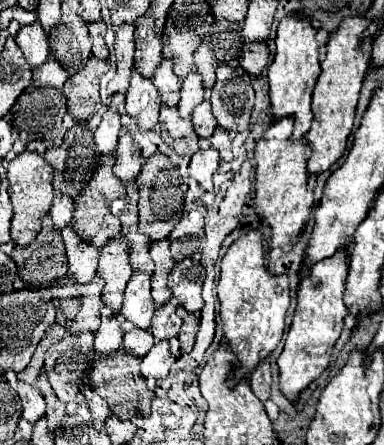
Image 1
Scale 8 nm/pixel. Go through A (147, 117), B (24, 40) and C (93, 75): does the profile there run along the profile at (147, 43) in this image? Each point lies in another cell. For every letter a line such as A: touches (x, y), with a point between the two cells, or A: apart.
A: touches (141, 74)
B: apart
C: apart

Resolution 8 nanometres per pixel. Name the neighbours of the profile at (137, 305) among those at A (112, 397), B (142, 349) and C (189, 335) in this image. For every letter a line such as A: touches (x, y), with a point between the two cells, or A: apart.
A: apart
B: touches (135, 324)
C: apart

